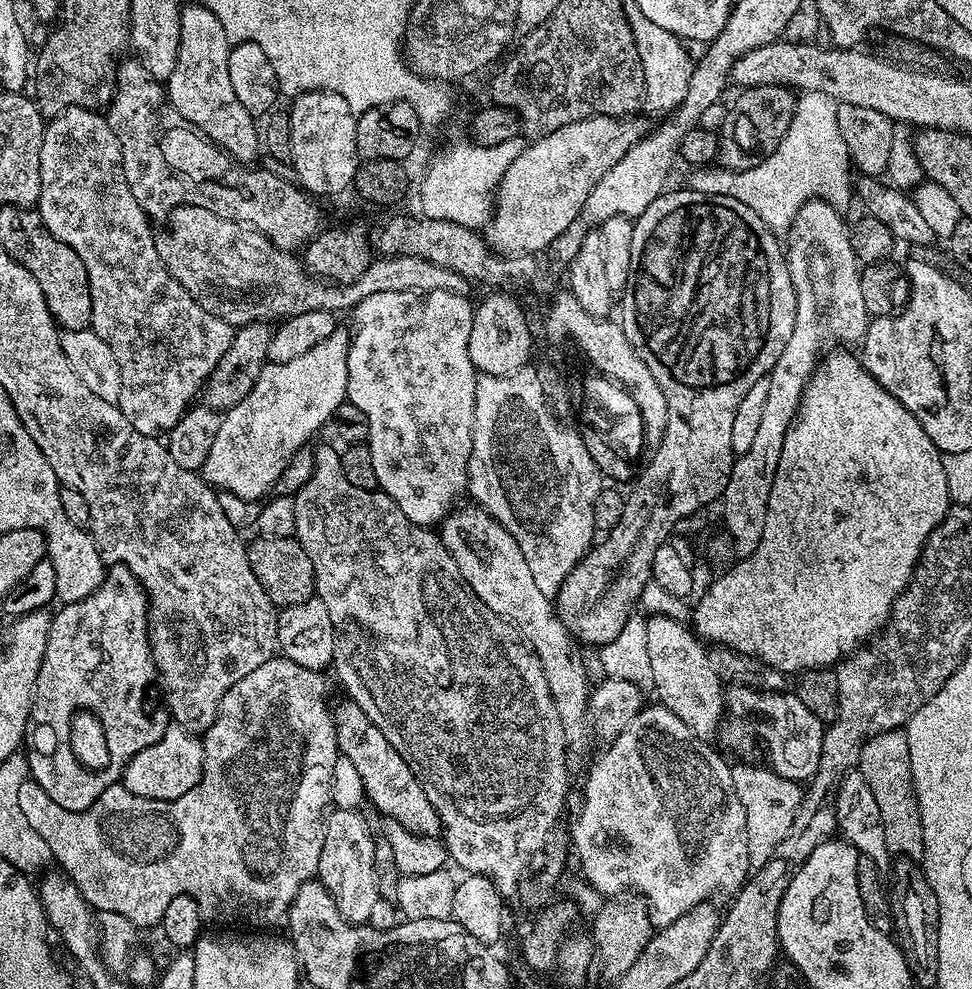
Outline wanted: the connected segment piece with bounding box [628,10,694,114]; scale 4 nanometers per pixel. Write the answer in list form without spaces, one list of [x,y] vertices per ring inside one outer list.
[[[632,10],[628,12],[628,25],[636,39],[636,49],[640,55],[640,65],[644,71],[643,107],[652,112],[671,113],[686,98],[688,79],[692,76],[693,61],[688,61],[685,41],[670,30],[664,30],[655,22],[650,22],[646,14]]]

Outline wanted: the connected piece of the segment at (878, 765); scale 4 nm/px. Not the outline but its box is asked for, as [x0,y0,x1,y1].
[858,731,924,861]

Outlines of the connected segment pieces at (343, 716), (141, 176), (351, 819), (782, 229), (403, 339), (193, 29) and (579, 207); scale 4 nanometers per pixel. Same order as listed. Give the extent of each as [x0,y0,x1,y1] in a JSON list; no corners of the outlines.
[[332,700,442,837],[106,58,176,221],[316,808,381,924],[691,92,854,234],[346,290,478,526],[166,2,262,162],[482,114,650,256]]

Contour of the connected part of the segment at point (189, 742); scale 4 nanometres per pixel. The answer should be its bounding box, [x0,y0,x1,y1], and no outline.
[122,723,204,800]

